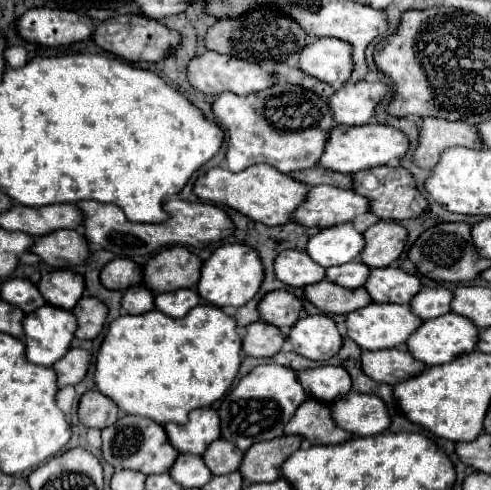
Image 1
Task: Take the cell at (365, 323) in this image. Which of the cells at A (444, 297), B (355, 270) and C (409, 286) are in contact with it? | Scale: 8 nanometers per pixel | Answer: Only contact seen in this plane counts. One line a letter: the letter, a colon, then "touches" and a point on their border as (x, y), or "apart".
A: touches (414, 314)
B: apart
C: touches (390, 302)

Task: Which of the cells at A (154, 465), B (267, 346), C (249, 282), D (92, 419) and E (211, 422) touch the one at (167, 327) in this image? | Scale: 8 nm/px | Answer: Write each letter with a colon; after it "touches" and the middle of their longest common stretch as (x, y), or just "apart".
A: touches (143, 416)
B: touches (241, 344)
C: touches (213, 305)
D: touches (110, 399)
E: touches (187, 416)

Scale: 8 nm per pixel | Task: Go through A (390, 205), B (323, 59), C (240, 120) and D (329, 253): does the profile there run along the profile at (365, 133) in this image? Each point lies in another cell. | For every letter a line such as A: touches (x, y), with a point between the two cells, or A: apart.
A: touches (377, 166)
B: apart
C: touches (325, 143)
D: apart

